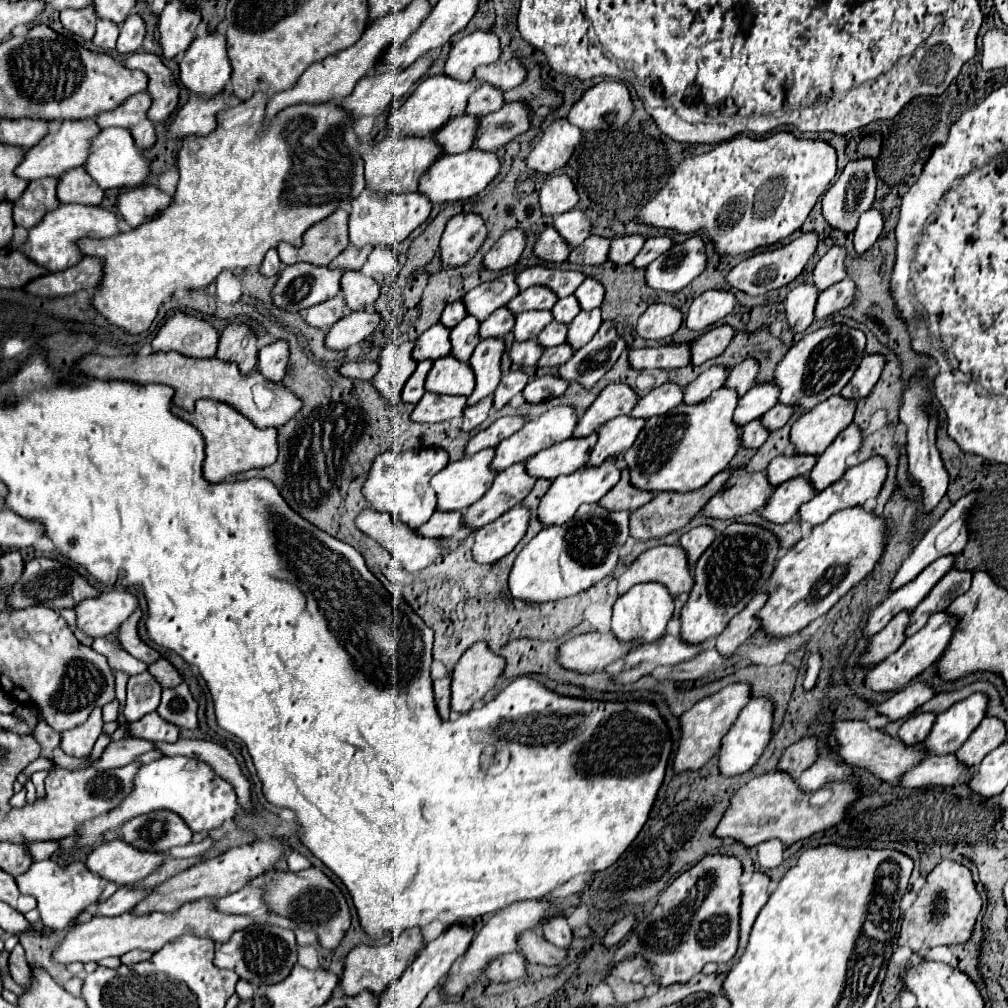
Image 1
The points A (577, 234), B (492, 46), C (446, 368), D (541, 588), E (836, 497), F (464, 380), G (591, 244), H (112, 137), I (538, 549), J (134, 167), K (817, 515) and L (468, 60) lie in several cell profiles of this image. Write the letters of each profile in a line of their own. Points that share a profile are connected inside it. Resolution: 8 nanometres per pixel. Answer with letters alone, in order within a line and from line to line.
A
B L
C F
D I
E K
G
H J

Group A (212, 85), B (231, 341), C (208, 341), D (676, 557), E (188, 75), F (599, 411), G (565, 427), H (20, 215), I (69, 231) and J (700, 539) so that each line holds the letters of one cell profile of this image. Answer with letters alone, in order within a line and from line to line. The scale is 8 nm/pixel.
A E
B
C
D
F
G
H
I
J

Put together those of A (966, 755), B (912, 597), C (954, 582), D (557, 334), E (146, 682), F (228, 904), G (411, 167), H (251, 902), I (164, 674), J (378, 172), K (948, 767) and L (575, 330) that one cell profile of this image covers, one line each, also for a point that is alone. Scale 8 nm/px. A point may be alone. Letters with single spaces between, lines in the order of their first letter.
A
B
C
D
E
F H
G J
I
K
L

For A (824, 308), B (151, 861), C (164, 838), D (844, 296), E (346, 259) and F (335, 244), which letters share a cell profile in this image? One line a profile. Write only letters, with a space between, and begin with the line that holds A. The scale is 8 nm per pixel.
A D
B
C
E
F

